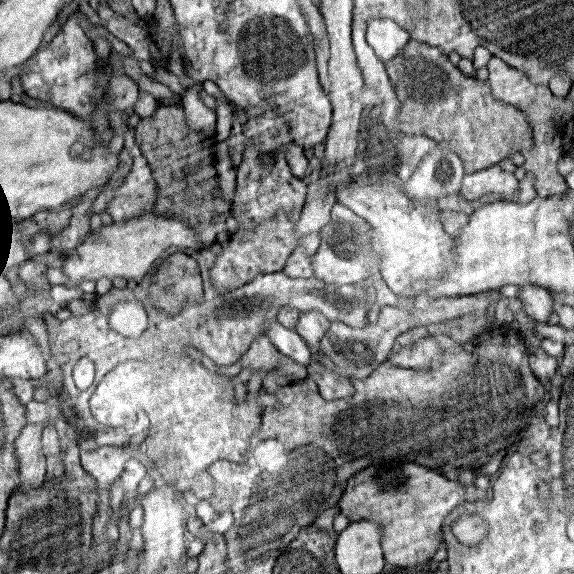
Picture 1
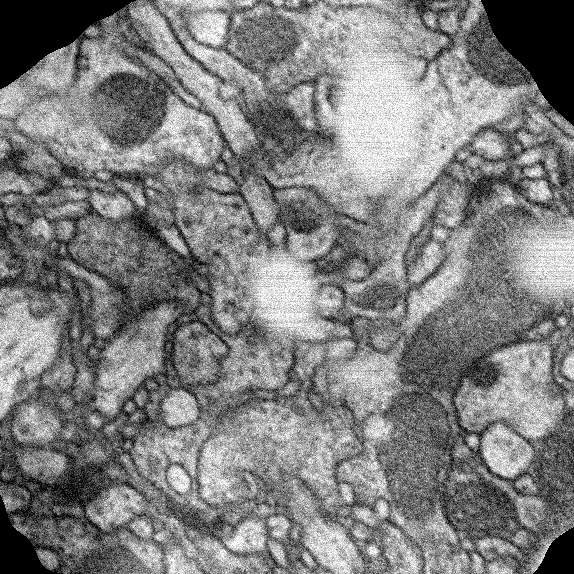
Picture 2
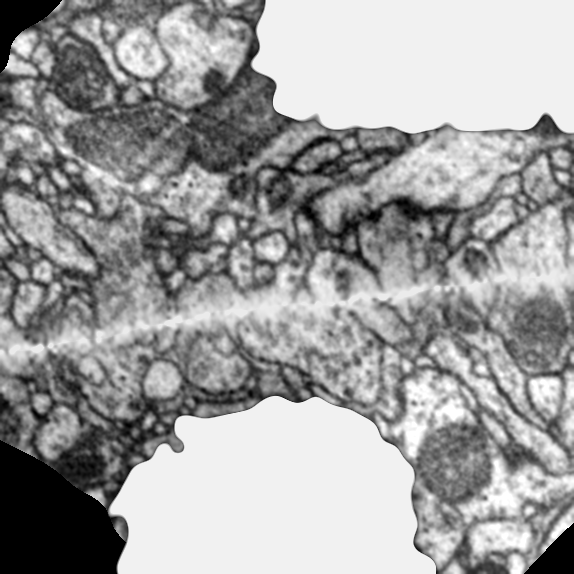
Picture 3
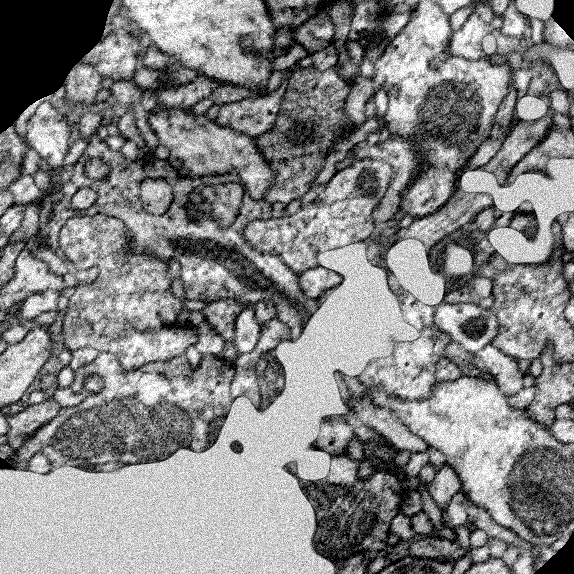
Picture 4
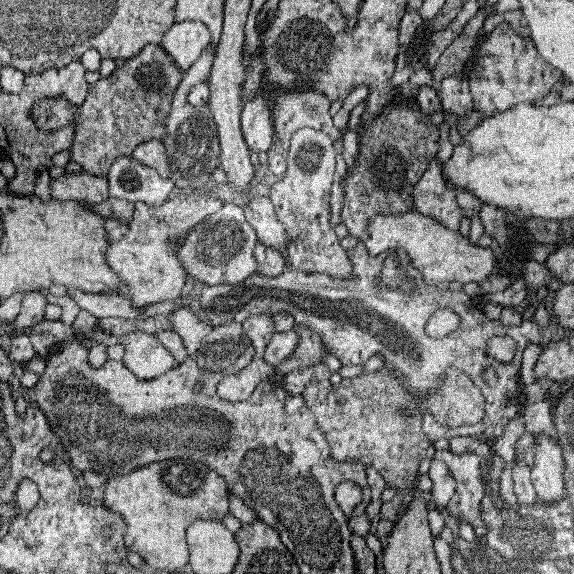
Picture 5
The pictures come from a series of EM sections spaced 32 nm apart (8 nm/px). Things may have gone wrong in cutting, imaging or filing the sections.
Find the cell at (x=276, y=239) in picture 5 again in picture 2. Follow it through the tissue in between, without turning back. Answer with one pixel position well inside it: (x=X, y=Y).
(x=254, y=188)

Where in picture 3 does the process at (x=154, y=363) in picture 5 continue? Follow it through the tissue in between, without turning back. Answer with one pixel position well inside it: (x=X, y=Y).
(x=326, y=152)

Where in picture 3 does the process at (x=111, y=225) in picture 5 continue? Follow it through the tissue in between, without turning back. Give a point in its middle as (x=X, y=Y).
(x=441, y=223)

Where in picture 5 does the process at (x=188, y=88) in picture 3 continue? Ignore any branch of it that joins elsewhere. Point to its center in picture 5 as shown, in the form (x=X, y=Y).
(x=161, y=500)

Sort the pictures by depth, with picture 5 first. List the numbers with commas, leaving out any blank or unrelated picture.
5, 4, 1, 2, 3

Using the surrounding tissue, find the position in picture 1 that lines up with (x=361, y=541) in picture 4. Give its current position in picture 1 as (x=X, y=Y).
(x=523, y=404)

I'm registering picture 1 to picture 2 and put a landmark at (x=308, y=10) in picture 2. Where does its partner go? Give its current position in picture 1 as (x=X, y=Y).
(x=473, y=82)

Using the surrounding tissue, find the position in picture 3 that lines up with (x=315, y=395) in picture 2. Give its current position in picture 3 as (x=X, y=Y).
(x=176, y=248)

